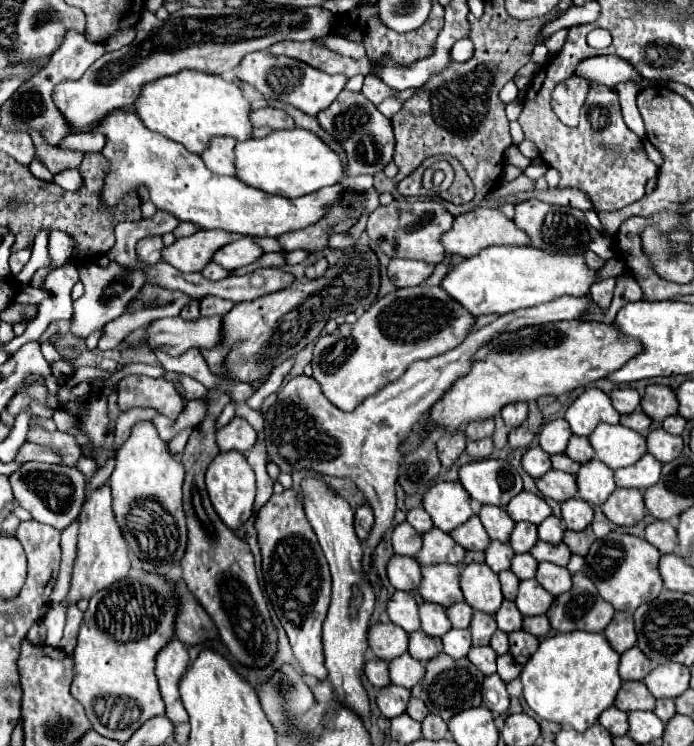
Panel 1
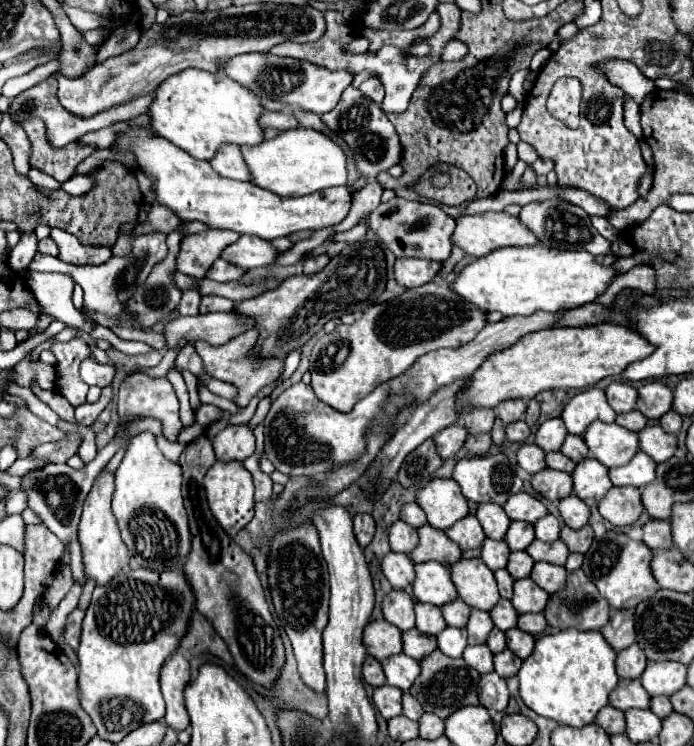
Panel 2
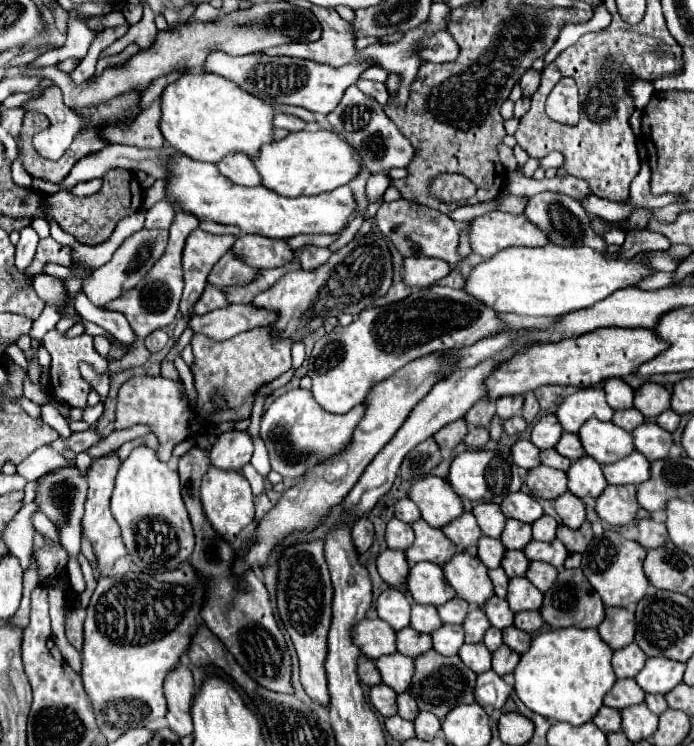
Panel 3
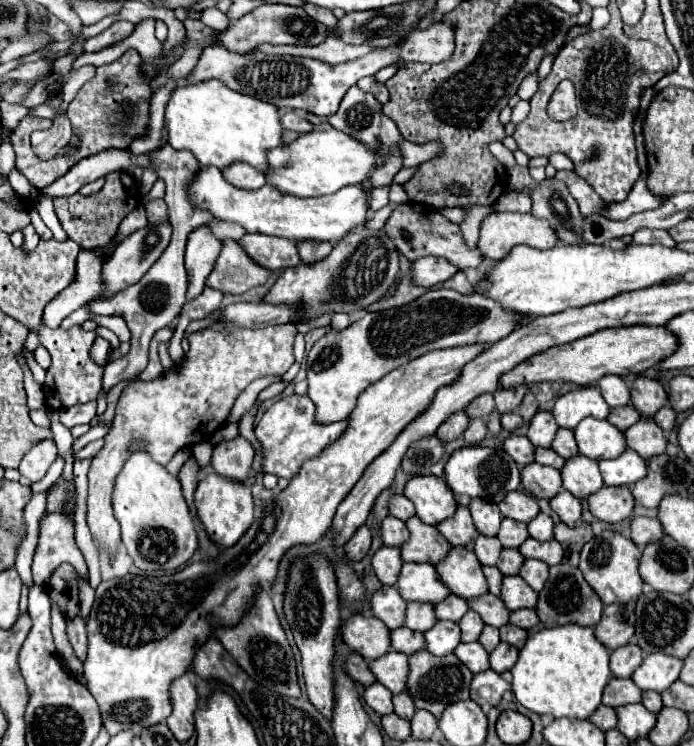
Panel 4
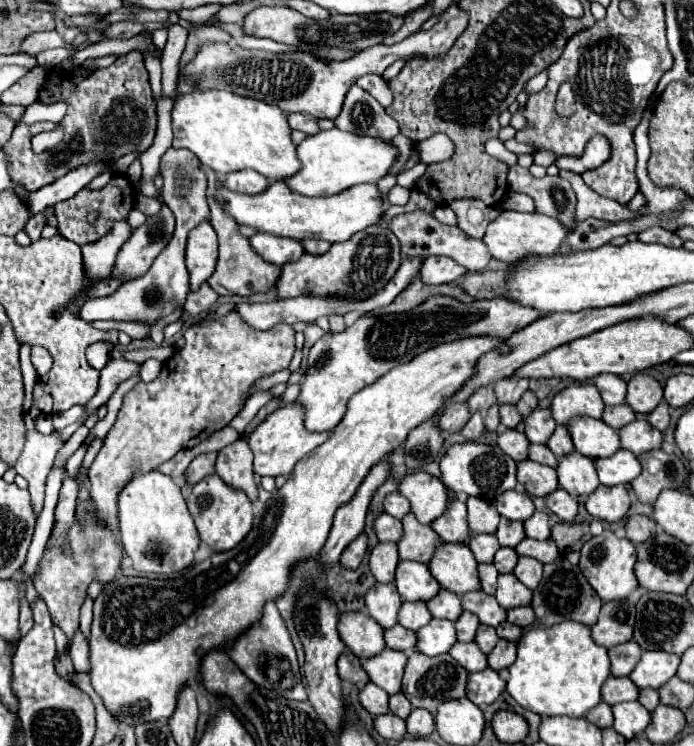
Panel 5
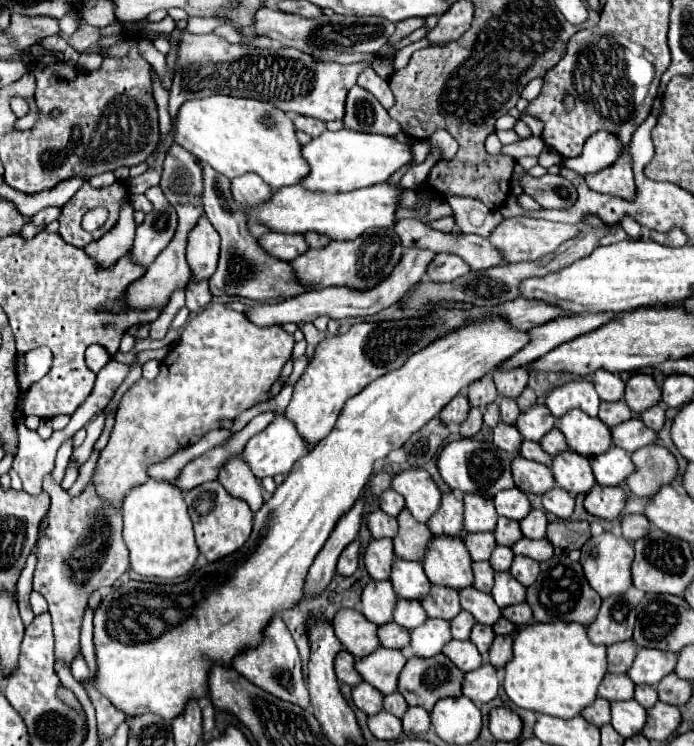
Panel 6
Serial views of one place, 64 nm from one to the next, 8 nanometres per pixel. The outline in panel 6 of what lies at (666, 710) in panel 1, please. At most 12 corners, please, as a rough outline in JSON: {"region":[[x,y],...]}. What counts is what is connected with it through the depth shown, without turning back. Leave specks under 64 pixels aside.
{"region":[[636,686],[634,698],[648,710],[656,704],[654,686]]}

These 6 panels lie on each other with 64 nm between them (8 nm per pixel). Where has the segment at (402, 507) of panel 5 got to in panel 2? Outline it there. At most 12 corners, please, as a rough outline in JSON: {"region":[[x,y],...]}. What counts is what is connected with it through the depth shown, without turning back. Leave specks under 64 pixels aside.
{"region":[[414,502],[400,508],[400,520],[412,528],[428,524],[424,510]]}

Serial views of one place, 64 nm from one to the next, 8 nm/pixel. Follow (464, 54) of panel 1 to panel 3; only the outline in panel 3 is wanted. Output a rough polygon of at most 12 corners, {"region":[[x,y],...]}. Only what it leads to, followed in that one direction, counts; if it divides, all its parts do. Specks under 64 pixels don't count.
{"region":[[448,30],[418,42],[424,62],[452,62],[460,48]]}

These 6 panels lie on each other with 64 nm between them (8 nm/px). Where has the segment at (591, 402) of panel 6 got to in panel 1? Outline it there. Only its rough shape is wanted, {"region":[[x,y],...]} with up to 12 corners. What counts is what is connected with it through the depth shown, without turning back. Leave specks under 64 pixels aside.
{"region":[[584,390],[564,418],[572,434],[588,436],[600,422],[620,422],[610,398]]}

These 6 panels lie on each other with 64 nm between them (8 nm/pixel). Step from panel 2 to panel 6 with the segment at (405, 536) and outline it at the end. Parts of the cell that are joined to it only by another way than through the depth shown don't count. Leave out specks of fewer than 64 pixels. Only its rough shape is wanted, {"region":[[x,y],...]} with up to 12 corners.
{"region":[[382,510],[366,516],[372,538],[392,538],[398,532],[394,516]]}

